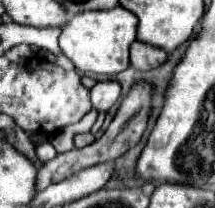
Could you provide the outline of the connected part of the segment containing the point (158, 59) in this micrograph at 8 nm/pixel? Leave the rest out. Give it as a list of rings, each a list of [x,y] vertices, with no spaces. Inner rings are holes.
[[[135,41],[131,45],[131,67],[135,67],[135,69],[149,71],[153,67],[163,65],[165,59],[167,59],[167,53],[159,47],[153,47],[153,45],[147,45],[141,41]]]

